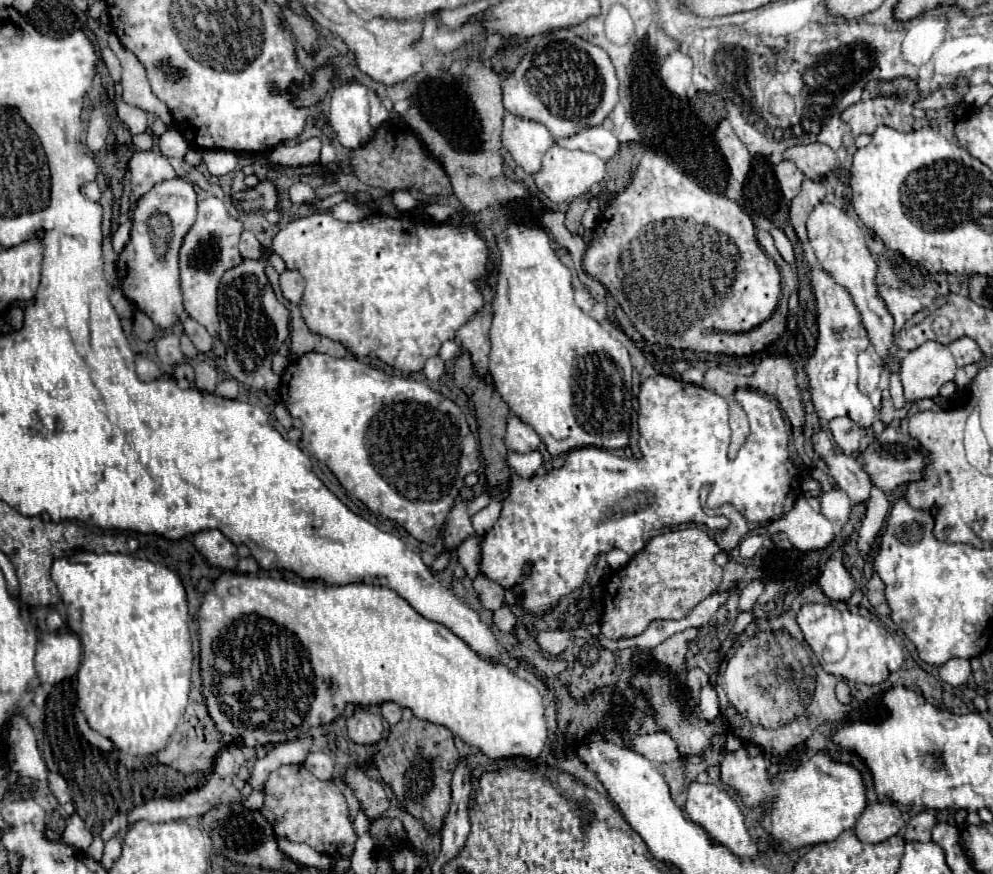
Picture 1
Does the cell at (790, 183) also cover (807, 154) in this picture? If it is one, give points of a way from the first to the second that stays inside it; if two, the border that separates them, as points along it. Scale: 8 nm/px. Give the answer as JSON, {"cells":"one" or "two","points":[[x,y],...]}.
{"cells":"two","points":[[784,159],[794,162],[797,165],[797,168],[799,168],[799,170],[801,170],[801,172],[803,172],[803,174],[805,174],[806,177]]}

